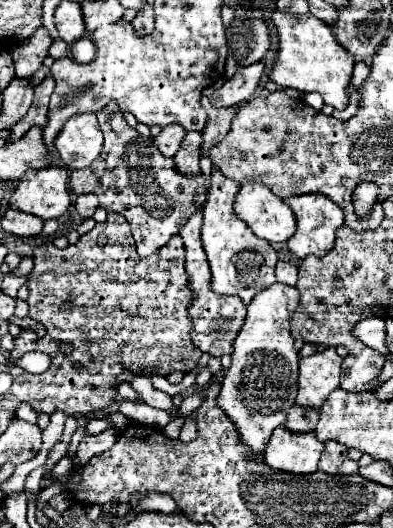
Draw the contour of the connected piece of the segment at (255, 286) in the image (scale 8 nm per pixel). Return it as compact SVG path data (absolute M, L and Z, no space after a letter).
M213 167L211 189L207 195L207 203L203 207L201 237L213 273L213 281L211 281L213 291L219 295L239 295L243 303L249 303L255 297L255 293L267 289L271 283L277 281L275 279L277 253L267 241L255 237L251 229L235 215L233 201L239 187L241 183L227 179L219 167Z

